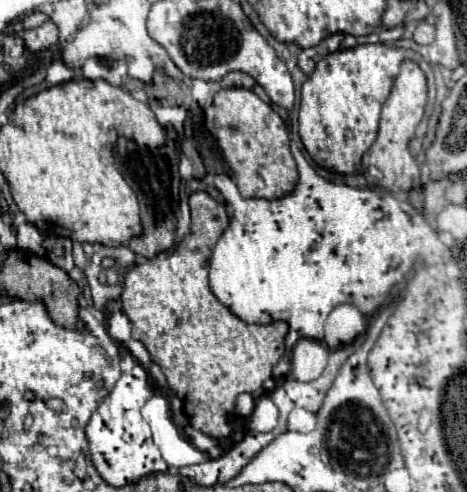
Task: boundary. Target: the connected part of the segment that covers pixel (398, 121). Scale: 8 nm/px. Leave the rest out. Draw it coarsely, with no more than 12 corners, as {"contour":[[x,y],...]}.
{"contour":[[406,60],[382,106],[366,180],[412,190],[410,140],[424,118],[426,76]]}

